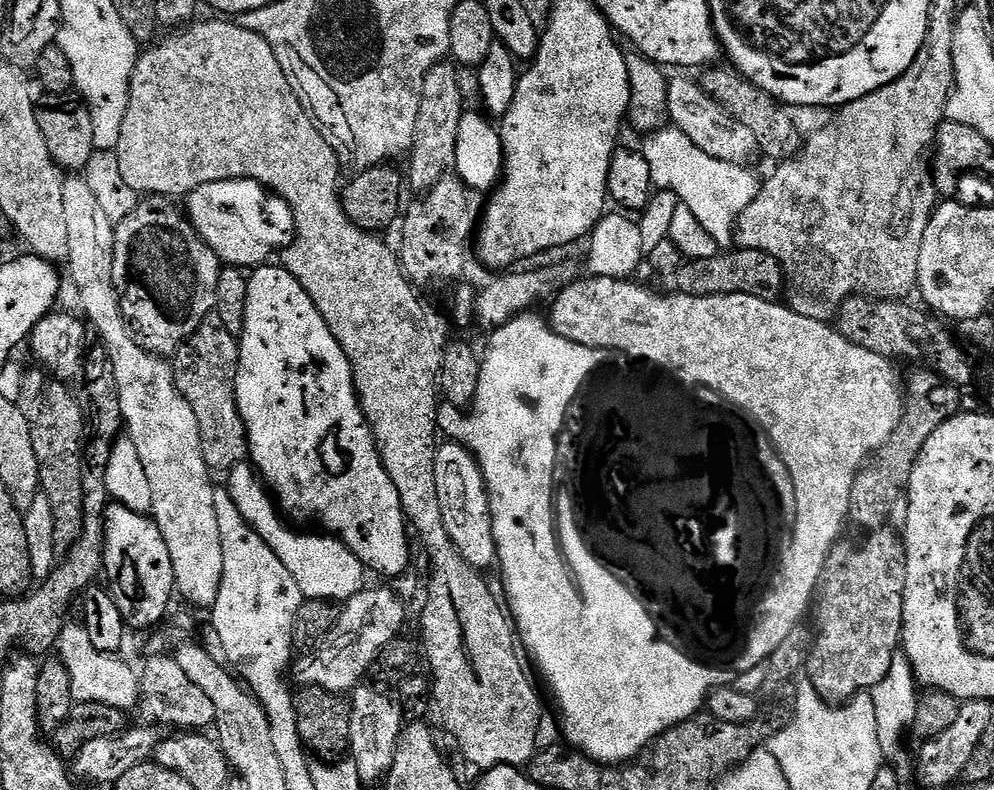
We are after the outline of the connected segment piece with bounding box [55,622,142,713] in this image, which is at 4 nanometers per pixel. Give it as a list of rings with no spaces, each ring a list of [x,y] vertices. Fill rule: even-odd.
[[[65,623],[62,634],[58,638],[55,651],[61,664],[66,666],[70,674],[70,690],[73,701],[102,702],[106,706],[114,706],[127,713],[132,707],[141,703],[140,672],[132,669],[121,657],[97,650],[94,642],[90,642],[90,634],[86,634],[83,623]]]

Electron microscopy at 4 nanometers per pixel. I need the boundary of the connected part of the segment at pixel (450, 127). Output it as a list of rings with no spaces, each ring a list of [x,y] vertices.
[[[441,62],[433,66],[426,74],[420,105],[418,106],[418,122],[414,130],[412,150],[407,157],[406,184],[416,194],[429,192],[443,176],[453,171],[458,150],[458,122],[462,122],[466,105],[464,92],[460,89],[460,76],[457,65],[452,62]]]

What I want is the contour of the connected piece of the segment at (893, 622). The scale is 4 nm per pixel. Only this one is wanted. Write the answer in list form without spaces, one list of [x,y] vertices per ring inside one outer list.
[[[876,530],[865,544],[855,548],[838,542],[832,547],[824,567],[818,595],[814,600],[814,639],[806,665],[807,679],[824,701],[833,706],[847,704],[859,692],[868,692],[882,678],[899,653],[904,627],[904,591],[906,590],[906,554],[904,541],[888,530]]]

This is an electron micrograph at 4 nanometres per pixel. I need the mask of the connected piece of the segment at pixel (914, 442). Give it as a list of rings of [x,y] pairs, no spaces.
[[[916,370],[909,380],[906,380],[906,395],[904,397],[904,413],[898,422],[898,426],[894,430],[894,434],[890,434],[890,438],[875,452],[875,454],[860,469],[859,474],[854,478],[854,486],[852,487],[852,510],[850,513],[851,523],[856,524],[876,524],[872,526],[884,526],[888,520],[888,515],[892,512],[892,507],[896,503],[901,503],[902,497],[905,495],[908,479],[914,470],[914,462],[918,458],[918,454],[922,450],[922,446],[926,442],[926,438],[930,438],[930,434],[934,434],[934,430],[938,430],[938,426],[942,426],[942,422],[946,422],[950,417],[957,415],[961,411],[960,405],[961,389],[955,384],[942,382],[941,377],[934,372],[927,370]]]

